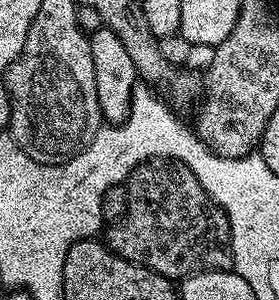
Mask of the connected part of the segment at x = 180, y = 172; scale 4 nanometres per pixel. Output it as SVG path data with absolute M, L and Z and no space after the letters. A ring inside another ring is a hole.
M142 165L129 176L127 190L129 204L126 215L109 227L109 250L174 281L201 271L228 271L233 267L233 242L225 210L205 192L203 185L199 185L191 169L180 165Z

